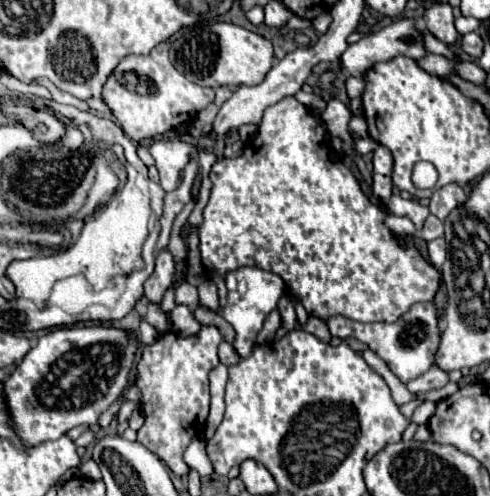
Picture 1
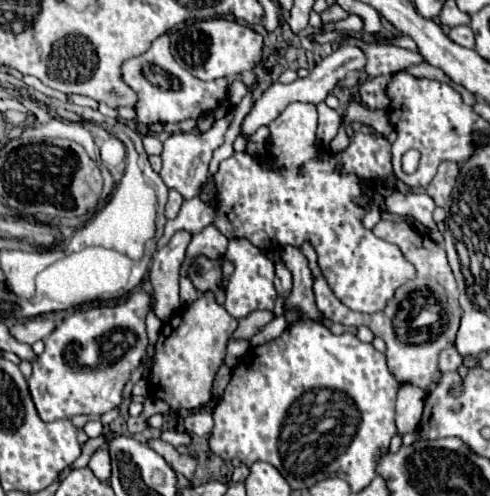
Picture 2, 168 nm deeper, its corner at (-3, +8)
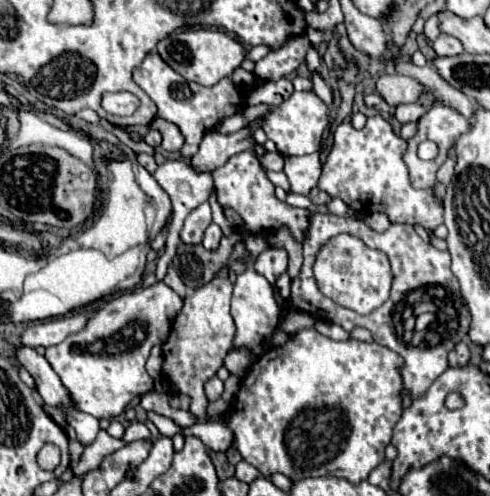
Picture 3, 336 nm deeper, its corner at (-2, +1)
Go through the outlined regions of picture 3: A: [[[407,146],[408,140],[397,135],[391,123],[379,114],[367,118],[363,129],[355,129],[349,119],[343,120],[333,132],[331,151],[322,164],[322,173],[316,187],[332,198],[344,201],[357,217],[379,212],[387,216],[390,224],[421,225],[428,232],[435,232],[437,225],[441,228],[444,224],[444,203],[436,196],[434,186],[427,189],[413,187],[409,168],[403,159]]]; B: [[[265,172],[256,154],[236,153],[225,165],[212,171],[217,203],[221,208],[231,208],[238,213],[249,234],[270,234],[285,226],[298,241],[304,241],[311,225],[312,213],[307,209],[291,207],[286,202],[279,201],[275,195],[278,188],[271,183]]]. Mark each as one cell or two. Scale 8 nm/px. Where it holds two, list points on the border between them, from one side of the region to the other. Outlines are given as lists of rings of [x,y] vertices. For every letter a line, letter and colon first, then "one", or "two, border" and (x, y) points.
A: one
B: one

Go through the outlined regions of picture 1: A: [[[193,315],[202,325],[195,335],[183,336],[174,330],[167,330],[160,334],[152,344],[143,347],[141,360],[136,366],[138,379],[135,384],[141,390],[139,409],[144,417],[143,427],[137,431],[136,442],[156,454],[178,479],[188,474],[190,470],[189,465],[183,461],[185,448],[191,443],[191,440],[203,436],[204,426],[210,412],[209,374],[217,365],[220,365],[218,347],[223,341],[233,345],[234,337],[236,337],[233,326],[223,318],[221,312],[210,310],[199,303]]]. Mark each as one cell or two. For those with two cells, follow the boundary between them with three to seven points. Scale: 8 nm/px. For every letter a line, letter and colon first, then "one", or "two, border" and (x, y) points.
A: two, border (202, 325), (213, 325), (220, 332), (224, 340)

